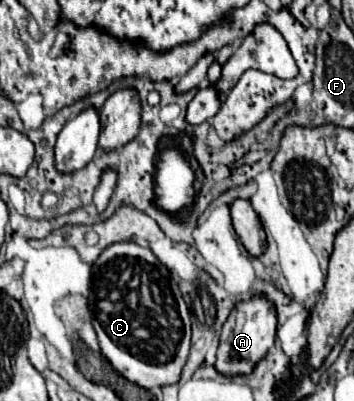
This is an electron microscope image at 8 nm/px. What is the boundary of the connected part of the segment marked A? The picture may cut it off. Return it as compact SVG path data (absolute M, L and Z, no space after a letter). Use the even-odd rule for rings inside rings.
M265 296L251 298L249 302L239 302L231 310L227 324L223 324L223 332L219 336L215 370L223 376L241 376L241 374L253 372L255 364L263 360L269 354L269 350L275 346L275 328L277 328L275 306Z

